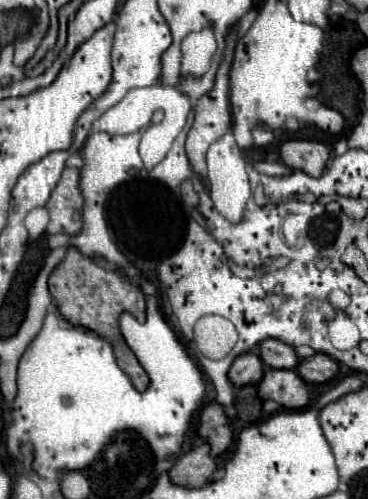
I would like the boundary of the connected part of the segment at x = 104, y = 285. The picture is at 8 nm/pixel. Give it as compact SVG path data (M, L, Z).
M69 247L65 259L57 265L57 269L49 277L49 291L59 303L57 309L65 317L65 321L89 329L97 335L103 335L103 339L107 339L113 345L115 359L119 367L131 377L135 389L145 391L149 387L149 375L139 365L137 357L131 353L119 331L121 313L131 313L135 319L145 319L145 295L141 293L141 289L131 285L119 273L99 267L95 261L81 255L75 247Z

